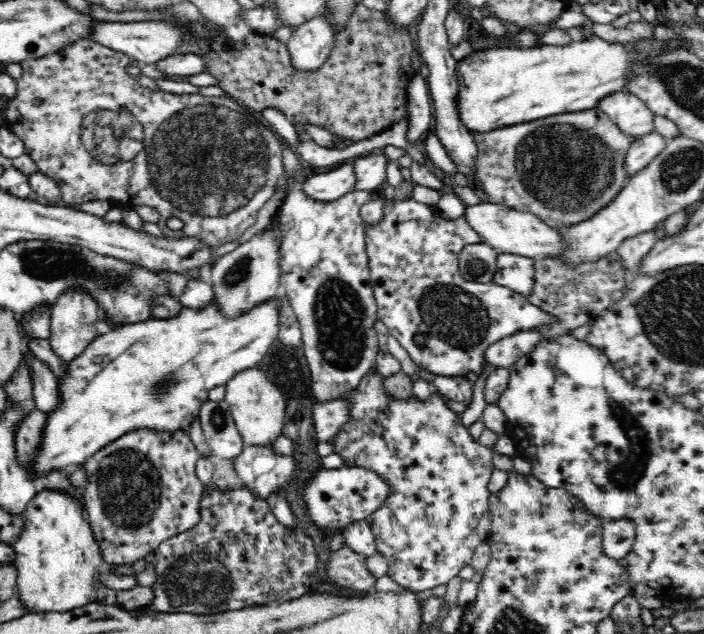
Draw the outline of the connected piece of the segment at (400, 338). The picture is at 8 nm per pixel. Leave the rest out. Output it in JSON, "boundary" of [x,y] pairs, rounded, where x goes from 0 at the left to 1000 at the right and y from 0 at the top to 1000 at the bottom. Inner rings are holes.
{"boundary":[[[587,314],[544,315],[544,342],[540,350],[518,353],[523,420],[534,473],[536,505],[545,509],[555,527],[580,554],[594,576],[611,590],[663,598],[666,587],[682,593],[690,574],[690,552],[702,541],[744,521],[761,521],[767,513],[790,511],[790,500],[778,497],[768,481],[756,481],[750,472],[700,445],[685,446],[659,442],[652,427],[653,396],[666,385],[685,382],[682,371],[656,341],[634,350],[604,322]]]}

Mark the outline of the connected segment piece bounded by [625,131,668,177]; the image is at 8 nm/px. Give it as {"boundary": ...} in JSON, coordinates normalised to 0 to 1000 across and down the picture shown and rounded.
{"boundary":[[[932,207],[901,218],[888,246],[891,278],[899,279],[916,262],[920,262],[929,252],[929,248],[943,237],[947,224],[949,218],[943,218]]]}

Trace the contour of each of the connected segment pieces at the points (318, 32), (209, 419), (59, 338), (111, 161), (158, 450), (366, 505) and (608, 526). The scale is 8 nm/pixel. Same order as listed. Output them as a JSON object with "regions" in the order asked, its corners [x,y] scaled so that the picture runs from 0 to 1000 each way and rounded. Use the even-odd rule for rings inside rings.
{"regions":[[[[464,13],[423,41],[406,68],[419,110],[452,110],[466,95],[476,57]]],[[[293,631],[283,644],[281,658],[288,678],[288,688],[293,691],[293,699],[301,708],[301,716],[304,716],[307,724],[332,724],[348,707],[349,702],[339,685],[327,639],[320,631],[313,634]]],[[[94,456],[80,472],[72,486],[72,530],[70,532],[74,554],[92,571],[114,562],[128,541],[141,527],[136,509],[146,500],[145,486],[128,462],[119,462],[119,456]]],[[[129,60],[111,62],[82,84],[68,84],[51,95],[31,98],[33,118],[24,128],[23,155],[10,161],[4,199],[21,208],[23,215],[34,222],[36,243],[48,251],[53,268],[74,281],[85,295],[88,323],[112,328],[115,322],[128,315],[152,315],[173,330],[192,328],[193,323],[214,325],[229,338],[226,355],[234,374],[276,374],[304,391],[338,379],[352,360],[361,356],[372,323],[393,303],[392,285],[402,276],[403,268],[401,259],[401,235],[406,230],[403,222],[369,192],[366,178],[338,164],[327,151],[290,151],[283,145],[253,150],[202,137],[179,112],[179,104],[185,104],[185,98],[186,90],[182,87],[145,73]],[[239,344],[256,344],[261,356],[256,363],[244,363],[236,355]]],[[[193,677],[158,697],[118,729],[124,744],[124,765],[116,773],[122,819],[128,825],[136,855],[152,893],[190,888],[213,871],[222,869],[229,855],[274,834],[284,823],[284,787],[290,765],[277,746],[284,713],[259,677],[219,680]]],[[[511,735],[459,738],[432,760],[429,792],[435,795],[435,814],[440,817],[440,826],[459,833],[473,844],[476,839],[486,841],[494,826],[520,819],[544,804],[554,778],[553,763],[521,738]]],[[[893,817],[858,820],[857,869],[869,882],[881,883],[898,868],[902,853],[902,830]]]]}

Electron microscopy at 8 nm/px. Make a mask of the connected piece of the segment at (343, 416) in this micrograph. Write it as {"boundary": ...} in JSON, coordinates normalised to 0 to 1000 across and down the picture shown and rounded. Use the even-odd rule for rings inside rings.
{"boundary":[[[496,628],[493,637],[447,637],[443,642],[446,681],[452,699],[474,692],[486,681],[487,672],[496,664],[497,642]]]}

